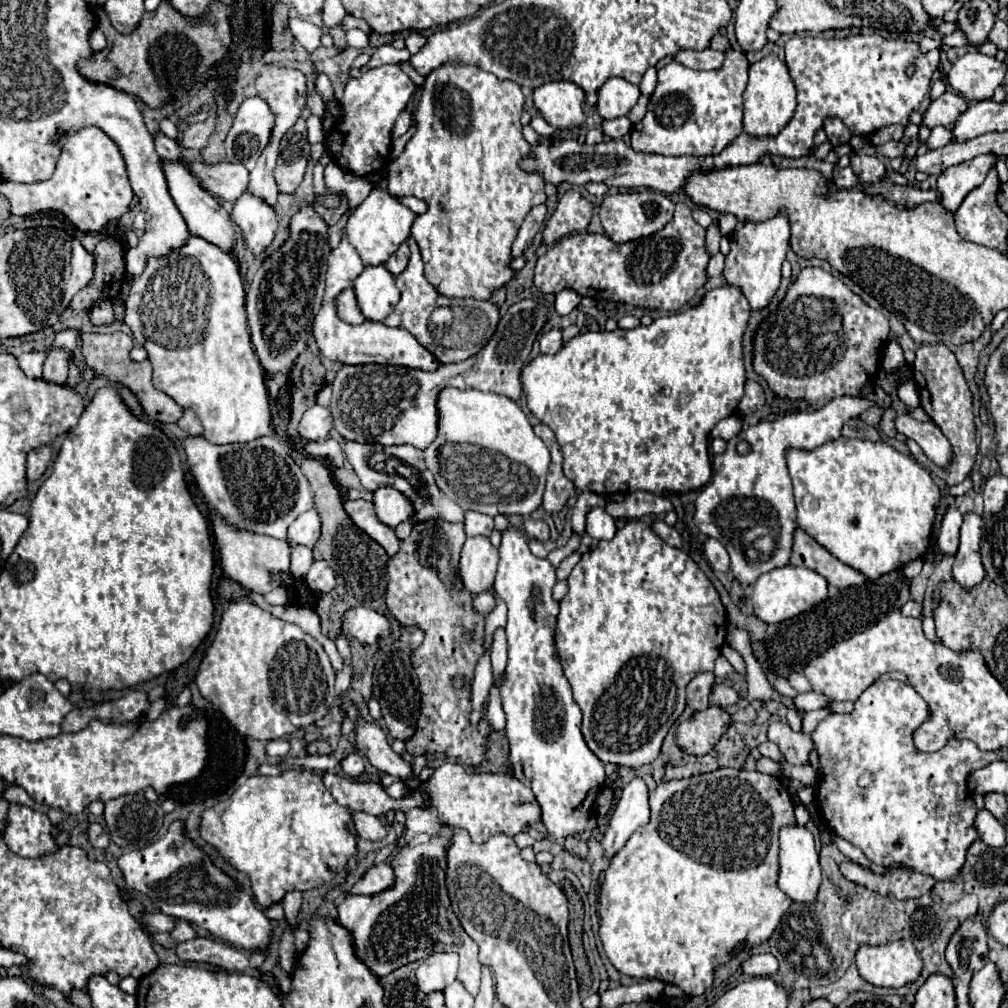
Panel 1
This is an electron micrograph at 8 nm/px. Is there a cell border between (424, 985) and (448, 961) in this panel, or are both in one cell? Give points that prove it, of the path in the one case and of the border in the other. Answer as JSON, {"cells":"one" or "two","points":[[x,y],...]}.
{"cells":"one","points":[[434,973]]}

